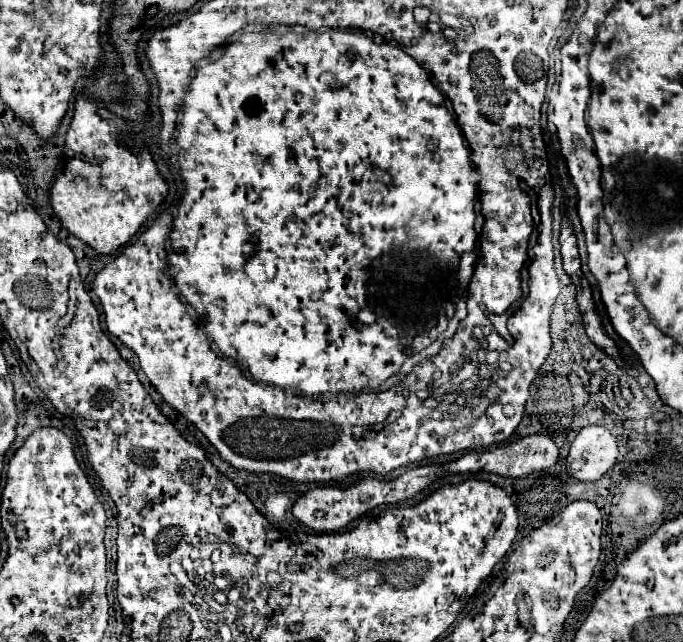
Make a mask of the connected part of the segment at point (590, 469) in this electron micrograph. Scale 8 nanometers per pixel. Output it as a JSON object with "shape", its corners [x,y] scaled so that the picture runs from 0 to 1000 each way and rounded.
{"shape":[[[857,664],[839,685],[830,732],[851,751],[874,751],[903,717],[900,679],[883,664]]]}

